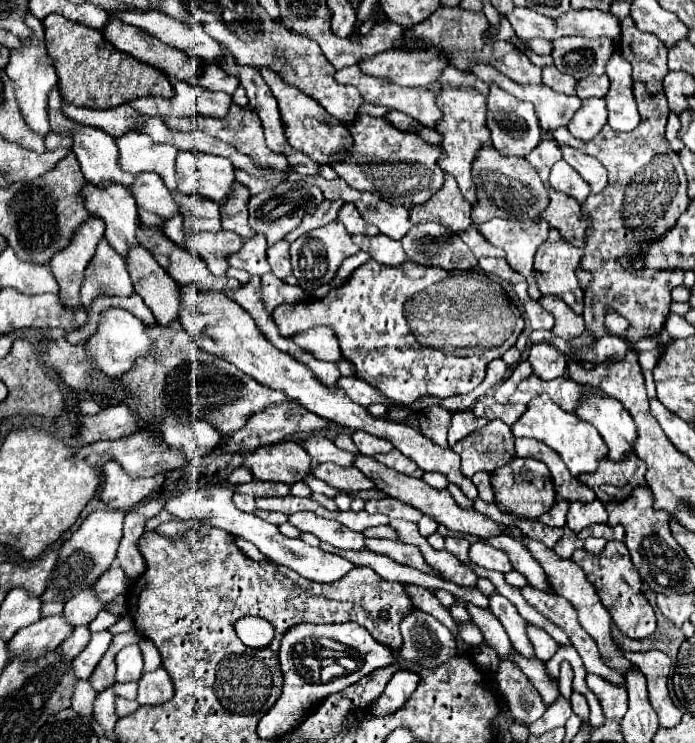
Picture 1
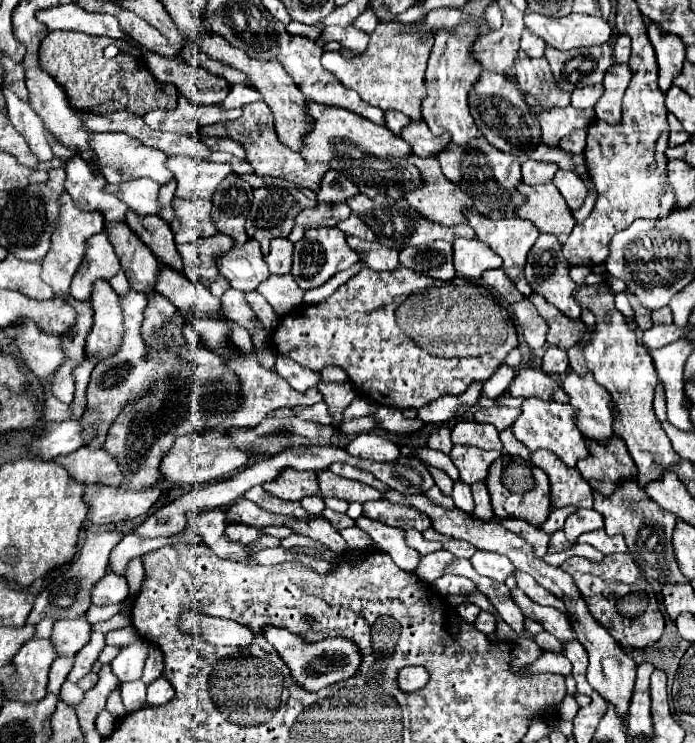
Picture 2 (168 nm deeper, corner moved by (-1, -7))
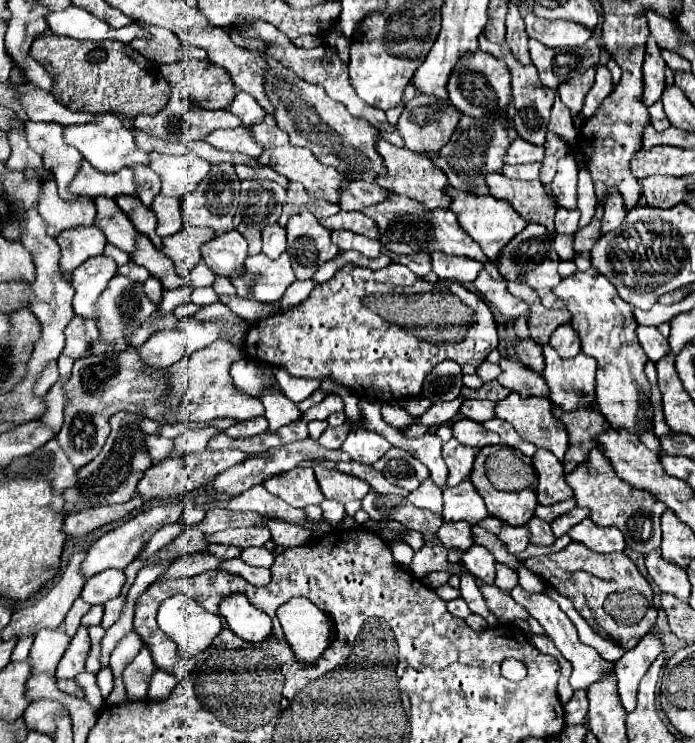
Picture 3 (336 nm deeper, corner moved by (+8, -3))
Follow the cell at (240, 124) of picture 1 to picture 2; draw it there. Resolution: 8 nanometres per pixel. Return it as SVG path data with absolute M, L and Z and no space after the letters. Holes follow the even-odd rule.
M263 101L253 103L253 105L247 105L247 107L243 109L243 115L241 115L237 121L223 123L223 125L215 125L215 127L201 127L198 132L201 135L233 137L235 141L241 141L241 145L245 145L245 151L247 151L247 161L249 161L249 163L253 165L253 169L255 169L255 175L281 177L281 179L293 181L293 183L297 183L297 185L301 185L301 187L309 187L309 189L313 189L315 193L319 193L319 189L321 189L321 179L323 179L323 175L329 171L329 165L323 165L323 163L309 165L309 163L305 163L299 153L291 151L287 145L283 145L283 143L277 139L277 133L275 133L275 127L273 127L271 109L269 109Z

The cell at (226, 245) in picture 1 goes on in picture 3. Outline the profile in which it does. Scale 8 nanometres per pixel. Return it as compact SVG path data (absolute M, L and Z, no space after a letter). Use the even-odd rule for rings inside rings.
M184 227L180 233L170 235L164 239L162 251L172 259L176 265L178 275L188 281L192 269L200 263L200 247L208 241L212 241L216 233L208 227Z

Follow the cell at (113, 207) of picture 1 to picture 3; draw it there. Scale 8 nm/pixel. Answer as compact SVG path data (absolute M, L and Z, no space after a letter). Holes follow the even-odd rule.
M26 123L26 137L34 151L42 153L44 167L52 171L54 181L58 183L58 193L66 201L74 201L78 195L68 191L68 185L82 167L82 153L68 147L64 141L64 127L54 123Z

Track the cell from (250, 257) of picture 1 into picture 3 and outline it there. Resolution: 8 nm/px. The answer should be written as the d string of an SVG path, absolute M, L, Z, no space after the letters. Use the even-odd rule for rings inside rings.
M238 231L222 233L210 243L202 245L204 263L220 277L240 277L244 273L244 261L248 257L248 243Z

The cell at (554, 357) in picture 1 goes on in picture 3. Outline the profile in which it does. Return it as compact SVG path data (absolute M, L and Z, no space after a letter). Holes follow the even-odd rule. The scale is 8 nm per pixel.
M562 325L560 329L556 329L556 333L552 333L548 345L552 345L552 349L556 349L556 353L560 353L560 357L570 359L576 357L580 351L580 339L576 335L576 331L570 325Z

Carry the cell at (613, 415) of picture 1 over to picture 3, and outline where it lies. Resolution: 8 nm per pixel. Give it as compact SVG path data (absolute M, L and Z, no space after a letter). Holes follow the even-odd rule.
M544 345L544 379L550 387L550 399L564 411L590 407L594 403L596 361L578 353L572 359L560 359L550 345Z

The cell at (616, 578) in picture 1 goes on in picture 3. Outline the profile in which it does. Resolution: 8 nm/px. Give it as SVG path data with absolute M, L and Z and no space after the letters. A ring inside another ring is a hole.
M570 543L558 553L530 557L524 565L546 579L560 595L568 597L598 635L624 645L624 649L632 649L656 623L652 587L626 553L600 555L580 543Z

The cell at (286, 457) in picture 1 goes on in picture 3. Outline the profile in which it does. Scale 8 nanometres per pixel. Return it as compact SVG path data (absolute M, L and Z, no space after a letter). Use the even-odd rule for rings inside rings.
M296 467L292 471L284 471L264 481L262 485L266 491L270 491L272 495L278 495L292 507L306 507L312 503L320 505L324 501L324 495L320 493L320 487L312 469Z

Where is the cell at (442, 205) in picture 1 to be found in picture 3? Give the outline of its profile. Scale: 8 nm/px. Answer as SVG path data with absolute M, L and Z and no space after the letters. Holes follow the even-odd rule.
M382 137L376 139L376 149L378 153L384 157L384 165L388 169L386 175L380 175L376 179L376 183L388 191L394 191L398 195L406 195L418 203L422 203L426 209L446 209L450 205L450 197L446 193L448 189L448 179L444 177L442 169L436 167L432 163L432 159L428 159L426 155L418 155L418 153L412 153L408 149L400 149L388 141L384 141Z

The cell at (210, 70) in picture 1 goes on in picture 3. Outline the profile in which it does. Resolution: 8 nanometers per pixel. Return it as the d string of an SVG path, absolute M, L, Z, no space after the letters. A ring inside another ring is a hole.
M240 91L236 93L236 101L232 101L230 111L236 113L246 127L262 121L266 115L266 111L258 105L258 101L254 97L248 97L248 93L240 93Z

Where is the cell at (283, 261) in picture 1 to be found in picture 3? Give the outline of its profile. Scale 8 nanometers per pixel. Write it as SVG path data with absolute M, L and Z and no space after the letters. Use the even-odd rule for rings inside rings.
M268 225L262 231L262 253L270 259L280 257L286 251L286 229L280 225Z

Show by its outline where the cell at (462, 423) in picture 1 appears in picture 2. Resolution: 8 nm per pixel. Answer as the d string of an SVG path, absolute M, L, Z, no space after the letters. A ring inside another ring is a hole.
M461 419L451 431L453 443L459 445L473 445L479 449L503 449L503 443L499 439L499 431L493 429L493 425L483 425L477 421Z

